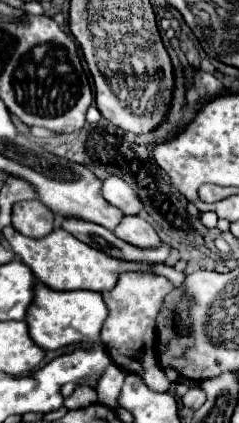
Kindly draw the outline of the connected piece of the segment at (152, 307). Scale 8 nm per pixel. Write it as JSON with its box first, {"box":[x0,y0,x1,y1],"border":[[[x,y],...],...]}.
{"box":[101,272,173,392],"border":[[[123,272],[119,276],[119,282],[113,290],[103,292],[103,300],[109,308],[109,318],[103,324],[101,330],[101,340],[107,346],[113,362],[133,374],[139,374],[145,384],[151,390],[157,392],[167,392],[171,382],[165,376],[163,368],[157,362],[157,352],[155,352],[155,318],[161,310],[163,298],[173,290],[173,284],[163,278],[163,276],[153,276],[153,274],[139,274],[139,272]]]}

